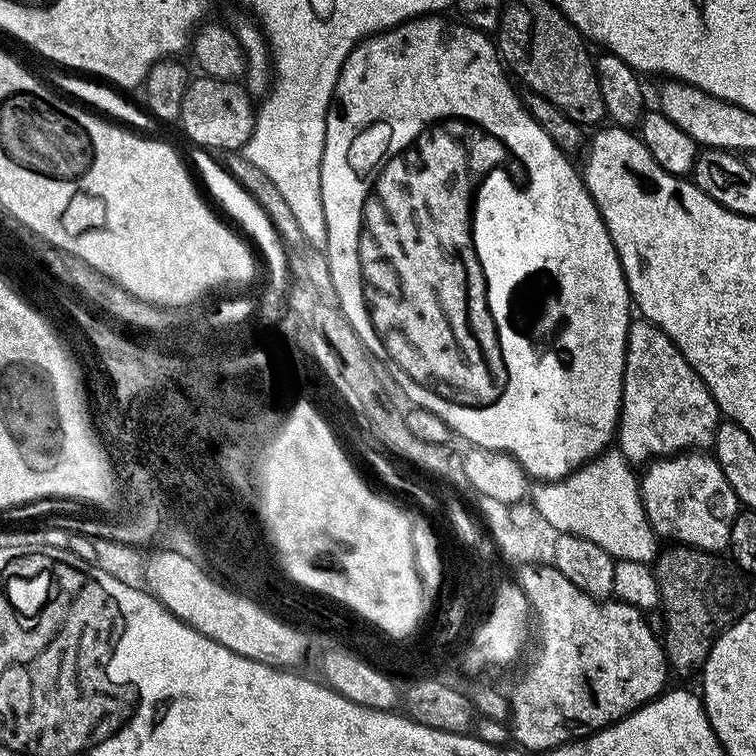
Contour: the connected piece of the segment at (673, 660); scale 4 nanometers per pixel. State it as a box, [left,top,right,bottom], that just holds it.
[654,544,746,676]

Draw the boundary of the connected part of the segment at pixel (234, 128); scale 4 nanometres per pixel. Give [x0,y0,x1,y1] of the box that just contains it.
[179,75,256,151]

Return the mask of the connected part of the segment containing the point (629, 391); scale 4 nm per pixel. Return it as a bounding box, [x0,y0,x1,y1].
[614,319,720,466]

